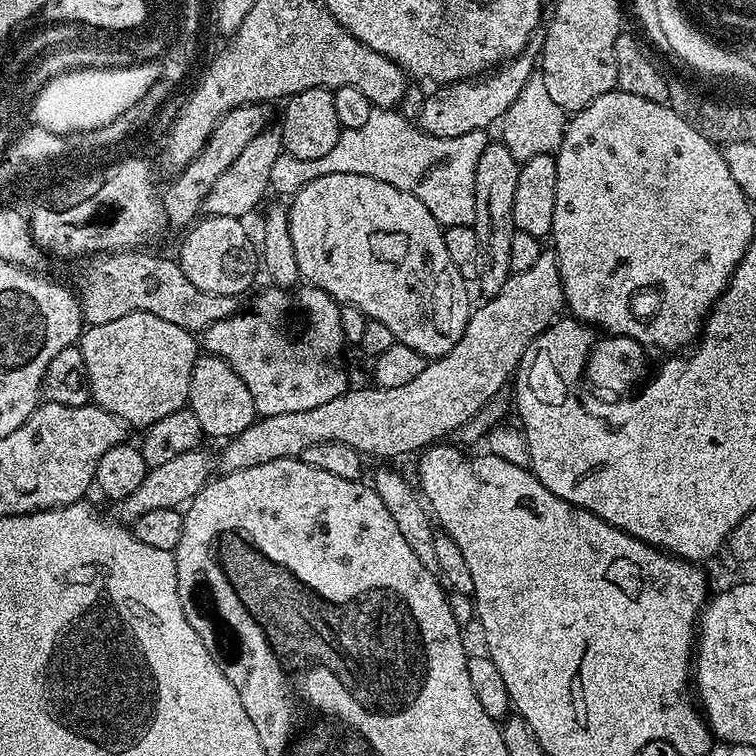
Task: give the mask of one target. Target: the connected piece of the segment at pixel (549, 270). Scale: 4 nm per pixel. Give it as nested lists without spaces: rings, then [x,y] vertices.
[[[541,251],[538,262],[534,262],[530,270],[513,272],[506,286],[502,286],[502,290],[498,290],[496,296],[483,302],[485,304],[477,312],[475,309],[469,315],[468,325],[458,346],[454,346],[454,350],[450,350],[446,355],[425,363],[422,374],[418,374],[414,382],[406,382],[406,386],[389,388],[353,387],[338,398],[334,398],[334,402],[322,402],[322,406],[314,406],[314,410],[261,416],[246,430],[242,430],[242,434],[231,437],[223,445],[225,448],[220,456],[219,471],[227,474],[275,460],[300,458],[307,448],[318,446],[322,442],[342,442],[358,453],[369,452],[372,456],[404,456],[407,452],[416,452],[419,448],[424,450],[443,441],[440,439],[447,432],[455,433],[468,421],[477,419],[482,410],[487,409],[489,403],[497,399],[500,387],[507,380],[509,383],[510,377],[520,366],[520,359],[531,349],[533,340],[537,340],[561,315],[565,307],[564,291],[555,252]]]

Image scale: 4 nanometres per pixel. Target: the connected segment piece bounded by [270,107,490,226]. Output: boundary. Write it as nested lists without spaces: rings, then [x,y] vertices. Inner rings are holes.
[[[373,107],[372,113],[366,118],[364,128],[353,128],[351,130],[341,131],[338,142],[334,142],[334,150],[330,150],[330,154],[322,154],[322,158],[314,158],[313,160],[303,160],[302,158],[294,158],[287,154],[277,156],[274,162],[274,170],[270,170],[270,188],[273,193],[277,192],[280,196],[291,198],[296,193],[302,191],[310,182],[314,182],[318,178],[322,178],[326,174],[362,174],[370,178],[378,178],[378,182],[386,182],[390,186],[394,186],[398,190],[406,190],[406,194],[414,194],[414,198],[418,198],[418,202],[422,202],[422,206],[426,206],[426,210],[430,210],[430,214],[438,221],[441,226],[462,226],[463,224],[474,225],[474,170],[478,170],[478,158],[482,158],[482,150],[486,150],[486,146],[490,143],[490,136],[487,131],[471,132],[470,134],[462,134],[458,138],[438,138],[420,131],[415,123],[406,122],[399,111],[390,108]]]

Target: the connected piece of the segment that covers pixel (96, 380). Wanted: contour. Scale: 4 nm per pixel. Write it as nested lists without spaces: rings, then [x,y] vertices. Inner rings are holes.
[[[131,312],[113,321],[96,322],[85,327],[78,347],[88,371],[91,399],[125,425],[133,424],[139,430],[146,430],[158,422],[158,418],[166,418],[166,414],[174,414],[174,410],[187,405],[190,374],[198,355],[198,340],[185,328],[174,326],[174,322],[166,322],[149,312]]]

